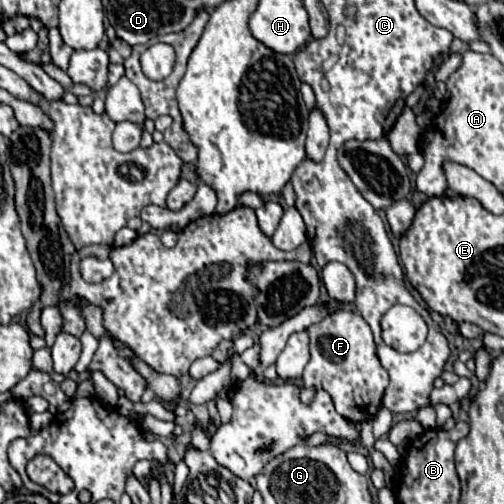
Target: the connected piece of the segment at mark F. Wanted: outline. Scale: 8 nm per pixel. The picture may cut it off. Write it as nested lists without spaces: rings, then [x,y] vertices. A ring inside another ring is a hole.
[[[339,309],[307,329],[311,339],[311,361],[303,371],[301,401],[311,403],[319,389],[325,389],[341,417],[351,423],[371,421],[389,385],[389,375],[375,355],[375,343],[365,319],[351,309]]]

